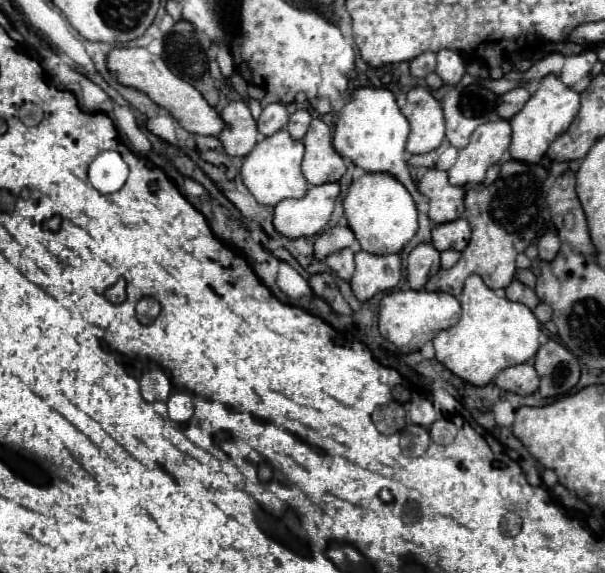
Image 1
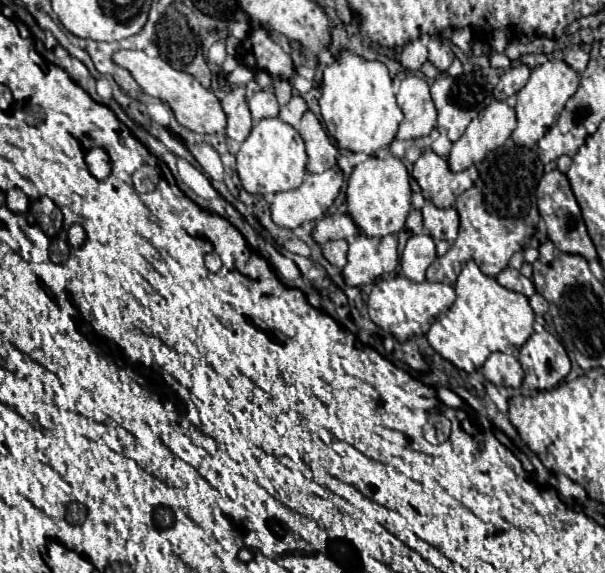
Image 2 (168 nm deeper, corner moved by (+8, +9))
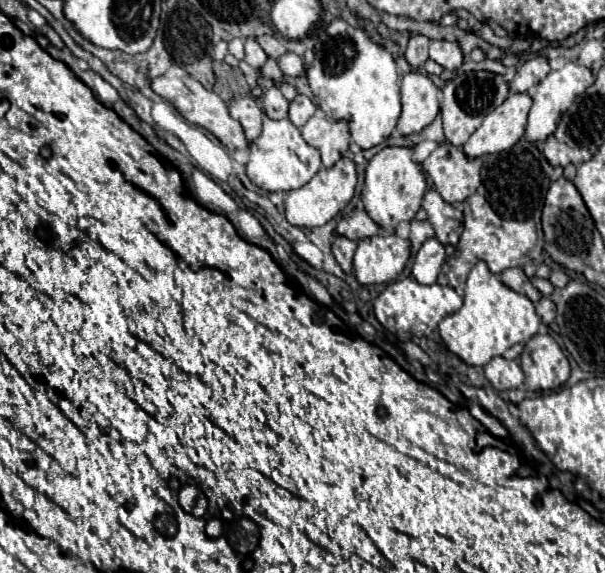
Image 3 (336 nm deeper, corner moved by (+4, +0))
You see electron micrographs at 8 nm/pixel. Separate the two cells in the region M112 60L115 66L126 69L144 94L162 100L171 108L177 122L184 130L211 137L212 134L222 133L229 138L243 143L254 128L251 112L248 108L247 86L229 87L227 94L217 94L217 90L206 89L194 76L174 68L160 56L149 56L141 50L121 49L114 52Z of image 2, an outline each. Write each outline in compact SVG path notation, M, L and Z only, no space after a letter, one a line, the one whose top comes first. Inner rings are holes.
M121 49L118 52L114 52L112 60L115 62L115 66L126 69L130 72L130 76L134 79L139 88L143 90L144 94L153 98L158 98L162 100L169 108L171 108L177 122L181 125L184 130L190 130L197 134L202 134L207 137L211 137L212 134L222 133L227 125L225 112L222 110L222 99L221 96L217 94L217 90L206 89L201 83L198 82L194 76L188 74L188 72L183 72L183 70L178 70L174 68L173 65L166 62L160 56L149 56L141 50L132 49Z
M240 85L229 87L225 96L222 94L222 110L225 112L227 125L224 134L229 138L243 143L248 138L254 128L251 112L248 108L248 92L245 94L247 86Z

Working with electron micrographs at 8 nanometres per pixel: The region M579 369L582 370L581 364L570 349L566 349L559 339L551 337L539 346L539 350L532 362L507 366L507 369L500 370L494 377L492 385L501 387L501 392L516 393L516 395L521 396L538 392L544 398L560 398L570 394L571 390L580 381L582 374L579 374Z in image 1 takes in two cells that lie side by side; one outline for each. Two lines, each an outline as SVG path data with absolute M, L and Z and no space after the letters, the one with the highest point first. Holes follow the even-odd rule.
M551 337L539 346L532 364L540 377L538 393L544 398L570 394L582 377L580 362L557 338Z
M524 362L521 365L507 366L507 369L500 370L494 377L492 385L501 387L501 392L526 396L538 392L540 377L535 372L532 362Z

